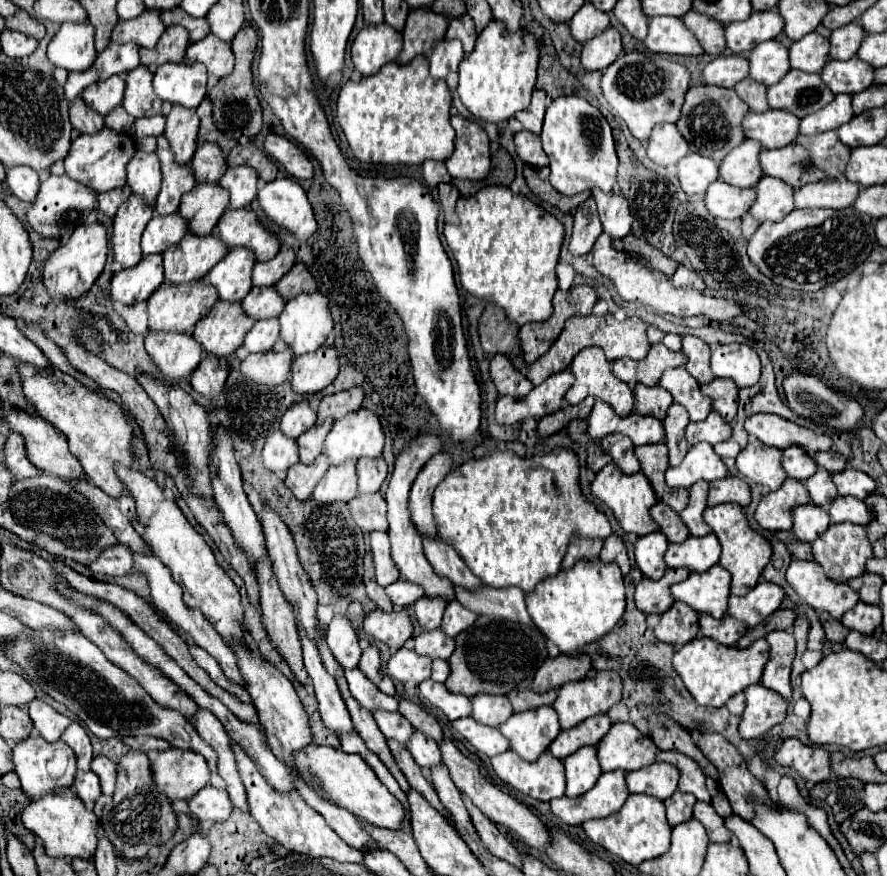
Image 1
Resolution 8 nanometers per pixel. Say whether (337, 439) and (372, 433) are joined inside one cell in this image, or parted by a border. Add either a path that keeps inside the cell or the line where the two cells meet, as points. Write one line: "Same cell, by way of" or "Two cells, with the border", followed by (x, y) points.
Same cell, by way of (355, 435)

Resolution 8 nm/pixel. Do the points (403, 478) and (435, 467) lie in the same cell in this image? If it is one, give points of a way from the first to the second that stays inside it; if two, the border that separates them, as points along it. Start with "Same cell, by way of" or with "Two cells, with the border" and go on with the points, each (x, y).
Two cells, with the border (416, 532), (414, 525), (410, 522), (408, 512), (411, 487), (419, 471), (425, 466), (425, 463), (433, 455), (436, 455), (436, 452), (441, 451)

